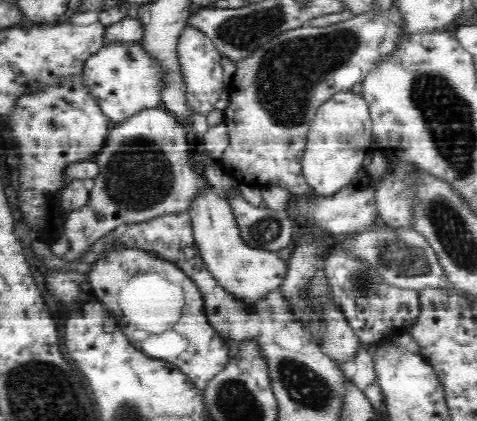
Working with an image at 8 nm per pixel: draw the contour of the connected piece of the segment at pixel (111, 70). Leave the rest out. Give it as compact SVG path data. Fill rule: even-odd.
M144 39L112 41L95 52L82 68L92 85L92 93L99 99L105 114L115 125L148 106L162 106L162 92L168 88L168 65L164 65L146 45Z

